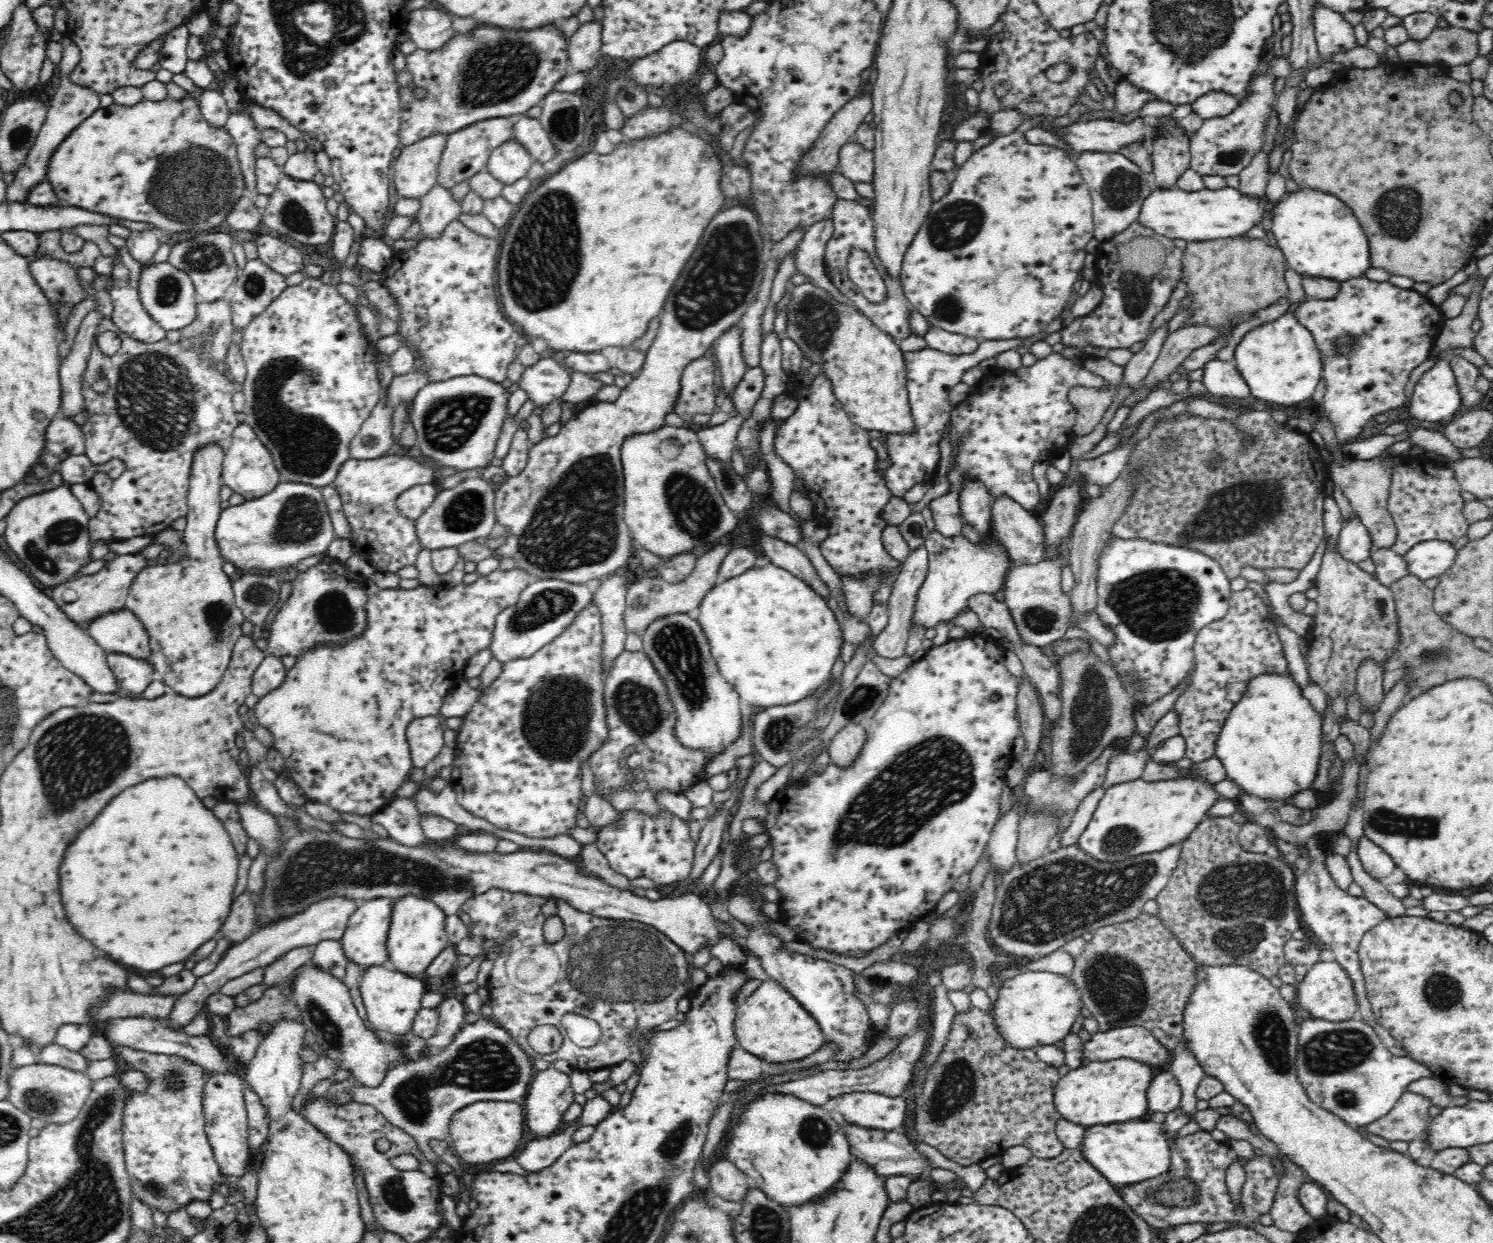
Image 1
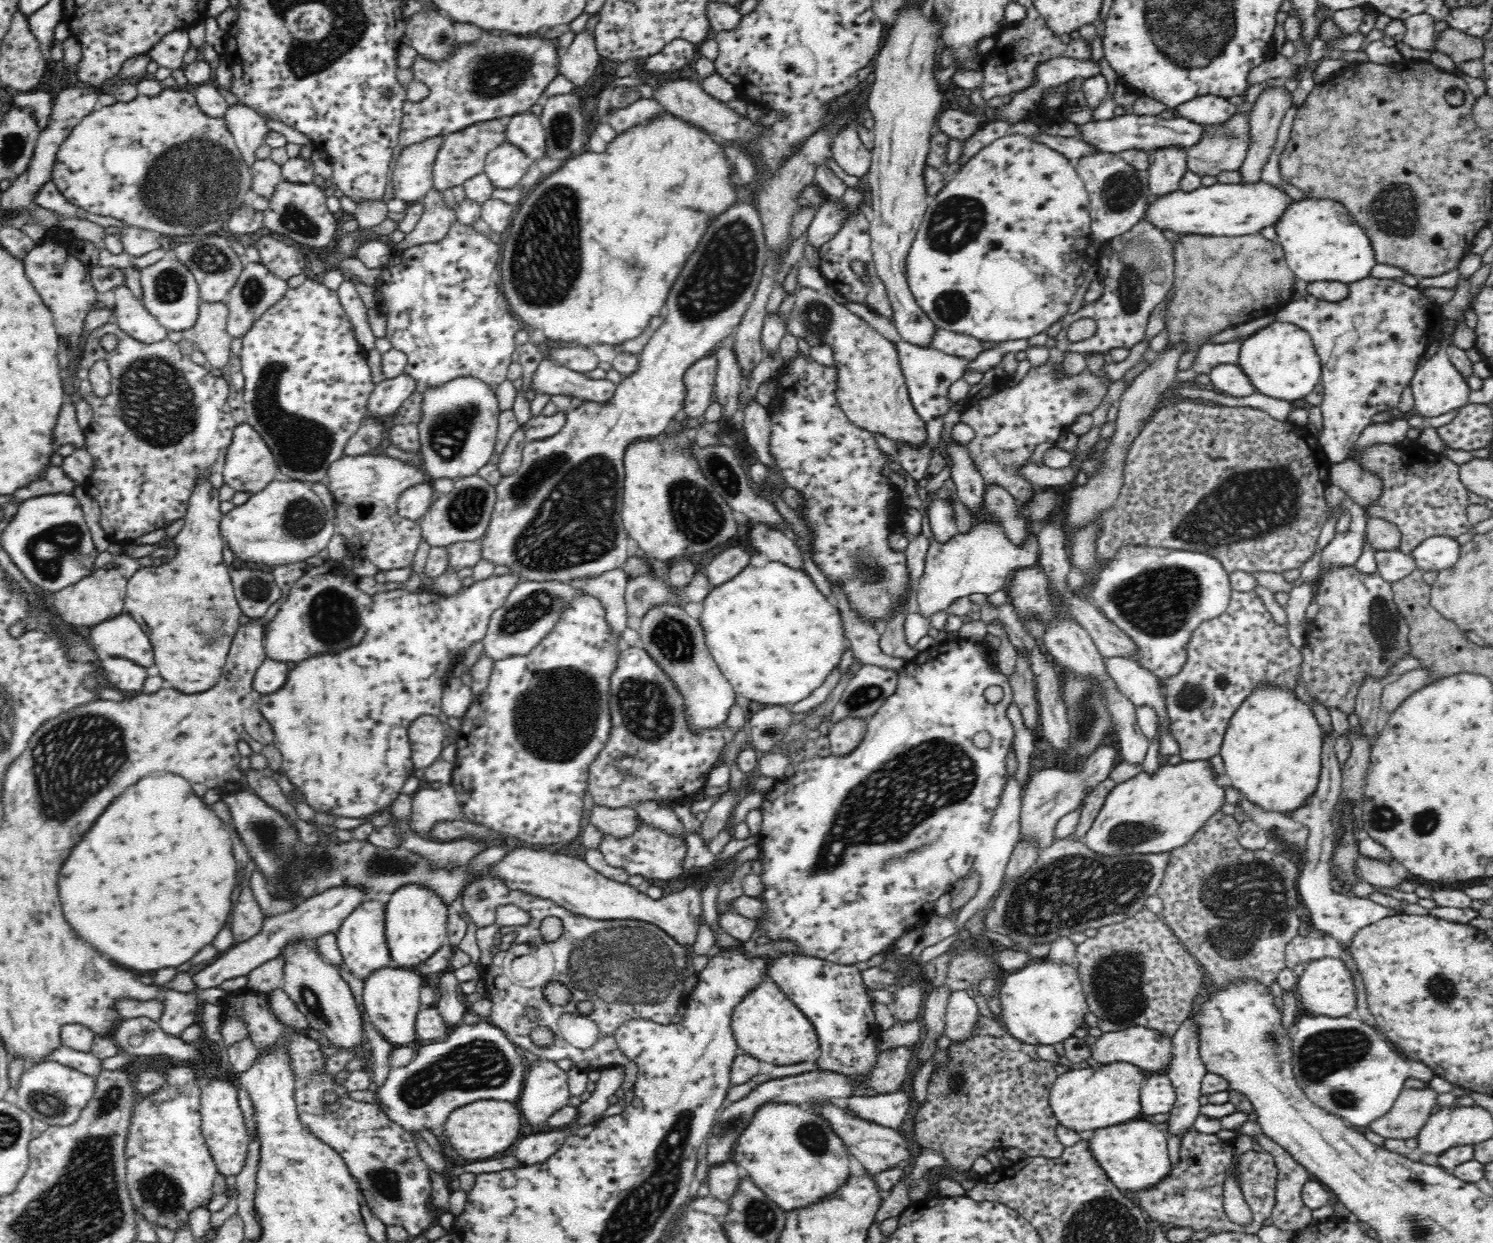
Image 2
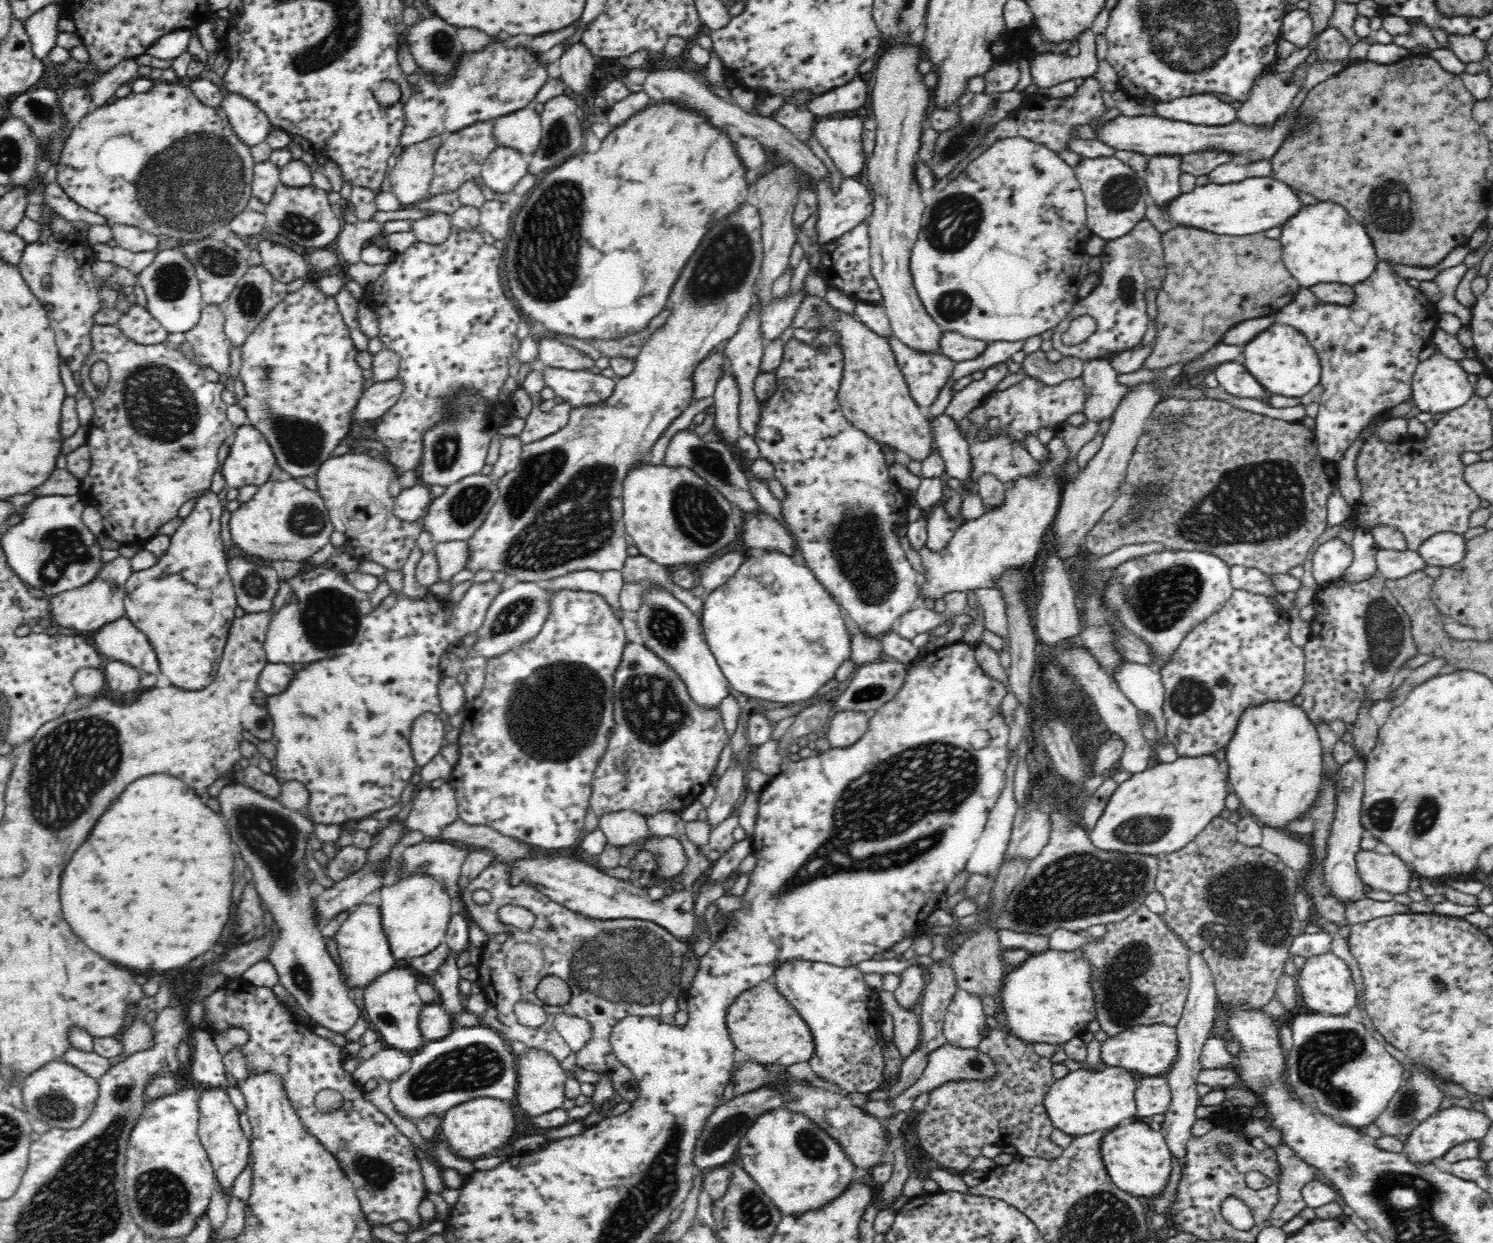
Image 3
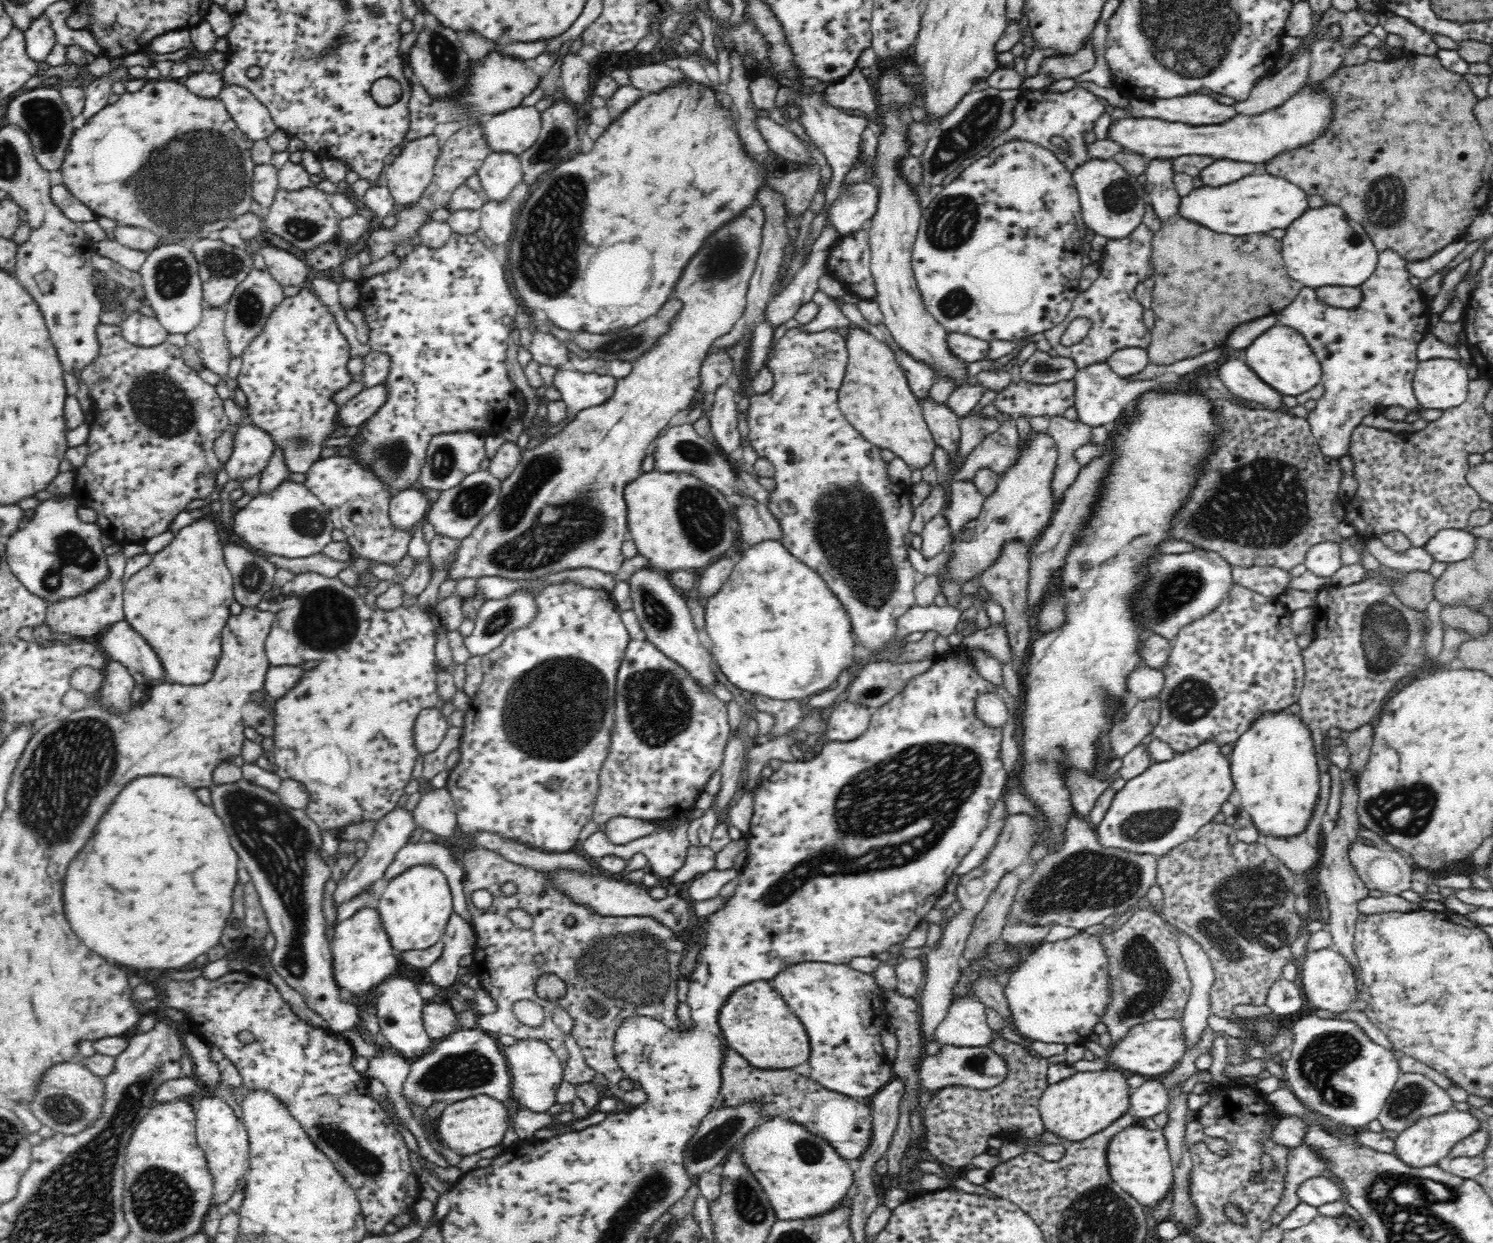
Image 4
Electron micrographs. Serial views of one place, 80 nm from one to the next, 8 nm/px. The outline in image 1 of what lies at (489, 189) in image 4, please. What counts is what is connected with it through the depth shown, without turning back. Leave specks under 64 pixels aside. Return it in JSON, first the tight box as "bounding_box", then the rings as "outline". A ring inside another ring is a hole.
{"bounding_box":[485,139,533,186],"outline":[[[510,139],[492,150],[485,168],[497,182],[508,186],[524,178],[533,161],[526,148]]]}

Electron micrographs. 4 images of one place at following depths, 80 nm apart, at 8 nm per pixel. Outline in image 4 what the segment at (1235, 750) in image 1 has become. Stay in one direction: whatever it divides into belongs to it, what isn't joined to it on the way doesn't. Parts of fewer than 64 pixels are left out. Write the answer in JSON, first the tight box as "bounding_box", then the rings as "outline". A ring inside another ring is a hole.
{"bounding_box":[1230,712,1320,839],"outline":[[[1282,712],[1263,717],[1235,743],[1230,755],[1234,798],[1239,809],[1250,815],[1258,835],[1284,839],[1300,836],[1310,824],[1320,794],[1320,778],[1312,737],[1299,714]]]}

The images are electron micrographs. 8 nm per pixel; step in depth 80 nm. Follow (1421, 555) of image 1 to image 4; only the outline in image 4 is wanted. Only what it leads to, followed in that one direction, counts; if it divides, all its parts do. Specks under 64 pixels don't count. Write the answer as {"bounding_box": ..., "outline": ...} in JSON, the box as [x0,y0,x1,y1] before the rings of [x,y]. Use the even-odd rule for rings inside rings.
{"bounding_box":[1425,528,1477,563],"outline":[[[1449,528],[1439,530],[1425,547],[1434,560],[1453,563],[1470,558],[1476,550],[1476,540],[1477,536],[1467,528]]]}

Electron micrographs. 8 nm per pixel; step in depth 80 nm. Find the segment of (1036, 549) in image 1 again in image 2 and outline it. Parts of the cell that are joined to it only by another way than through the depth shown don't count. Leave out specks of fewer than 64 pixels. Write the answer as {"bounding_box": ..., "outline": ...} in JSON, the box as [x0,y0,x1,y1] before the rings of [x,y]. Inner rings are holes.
{"bounding_box":[982,483,1027,543],"outline":[[[985,483],[983,490],[982,506],[986,516],[996,519],[1006,529],[1008,537],[1014,543],[1025,541],[1027,524],[1019,514],[1017,501],[1008,492],[1008,489],[1000,484]]]}

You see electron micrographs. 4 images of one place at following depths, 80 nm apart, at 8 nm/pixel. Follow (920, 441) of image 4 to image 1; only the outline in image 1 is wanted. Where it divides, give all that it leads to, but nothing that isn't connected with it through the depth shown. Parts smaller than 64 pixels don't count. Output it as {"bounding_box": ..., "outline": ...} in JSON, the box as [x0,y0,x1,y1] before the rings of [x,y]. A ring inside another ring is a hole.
{"bounding_box":[786,283,918,434],"outline":[[[803,283],[790,288],[792,298],[787,307],[786,336],[800,344],[800,348],[814,364],[822,364],[822,371],[832,379],[834,394],[849,419],[867,431],[878,430],[885,434],[916,434],[918,429],[916,429],[916,419],[912,415],[907,391],[904,354],[894,342],[895,339],[878,328],[858,309],[838,303],[832,296],[812,283]]]}

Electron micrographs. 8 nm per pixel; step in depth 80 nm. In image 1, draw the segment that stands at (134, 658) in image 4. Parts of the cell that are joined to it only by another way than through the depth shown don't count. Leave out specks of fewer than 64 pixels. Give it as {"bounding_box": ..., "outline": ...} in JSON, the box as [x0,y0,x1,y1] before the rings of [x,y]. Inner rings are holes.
{"bounding_box":[85,609,150,662],"outline":[[[128,609],[104,614],[85,625],[95,644],[107,654],[125,654],[136,660],[149,662],[150,640],[144,625]]]}

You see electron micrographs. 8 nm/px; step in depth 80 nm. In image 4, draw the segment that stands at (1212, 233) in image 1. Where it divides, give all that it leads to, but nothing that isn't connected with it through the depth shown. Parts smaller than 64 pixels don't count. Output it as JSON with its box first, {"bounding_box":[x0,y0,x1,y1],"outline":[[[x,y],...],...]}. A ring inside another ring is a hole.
{"bounding_box":[1178,172,1310,236],"outline":[[[1261,172],[1218,187],[1196,188],[1188,196],[1181,197],[1178,212],[1180,216],[1208,226],[1214,232],[1246,236],[1274,229],[1288,229],[1308,210],[1310,196],[1303,188],[1285,178]]]}

